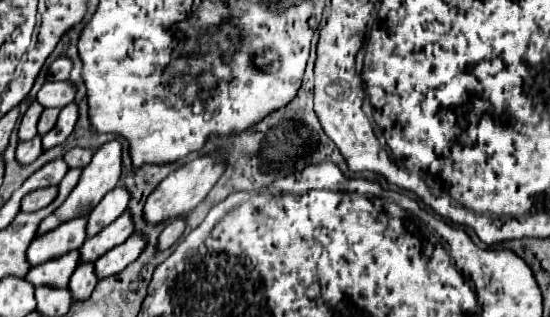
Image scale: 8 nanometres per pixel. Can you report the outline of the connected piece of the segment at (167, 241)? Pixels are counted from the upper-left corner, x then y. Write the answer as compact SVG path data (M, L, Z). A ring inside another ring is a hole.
M174 219L172 223L168 223L168 225L166 225L166 229L164 229L164 231L162 231L162 235L160 235L158 249L160 249L160 251L164 251L164 249L172 247L172 245L180 239L180 235L182 235L184 227L186 227L186 221L184 221L184 219Z

